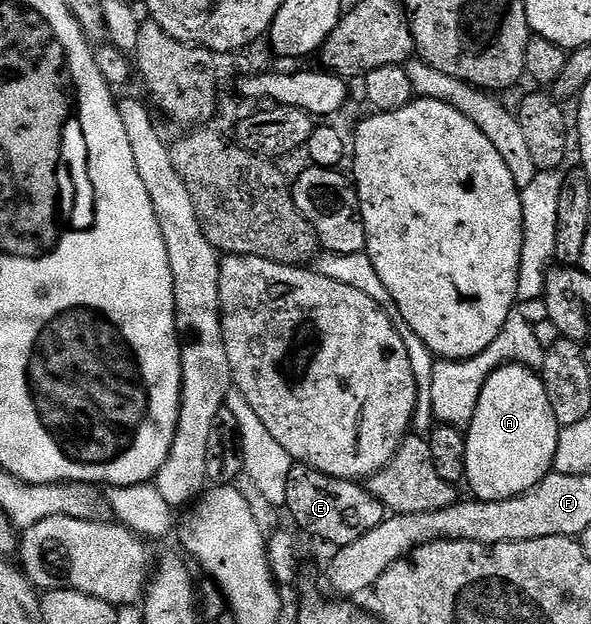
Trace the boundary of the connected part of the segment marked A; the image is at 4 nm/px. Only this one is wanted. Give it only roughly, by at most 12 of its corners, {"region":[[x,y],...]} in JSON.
{"region":[[501,365],[466,433],[479,501],[534,489],[560,426],[541,376]]}

